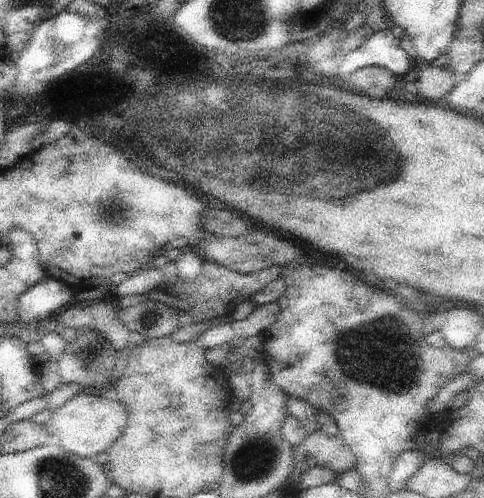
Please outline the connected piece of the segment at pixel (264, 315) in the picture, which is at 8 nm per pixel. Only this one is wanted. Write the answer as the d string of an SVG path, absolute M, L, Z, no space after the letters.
M276 301L264 305L257 305L249 318L235 321L231 326L236 332L236 337L248 339L254 336L264 336L278 319L281 309Z

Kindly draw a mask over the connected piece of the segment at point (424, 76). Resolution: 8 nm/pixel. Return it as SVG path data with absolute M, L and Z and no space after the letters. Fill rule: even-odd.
M428 63L417 66L420 70L414 91L426 100L436 102L447 98L455 88L455 75L451 66L430 66Z

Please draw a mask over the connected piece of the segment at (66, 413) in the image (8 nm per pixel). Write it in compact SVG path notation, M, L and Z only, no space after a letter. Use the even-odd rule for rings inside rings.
M79 393L52 413L52 418L44 426L53 442L59 444L64 451L81 458L92 459L108 451L124 435L129 424L126 410L113 395L102 397Z

